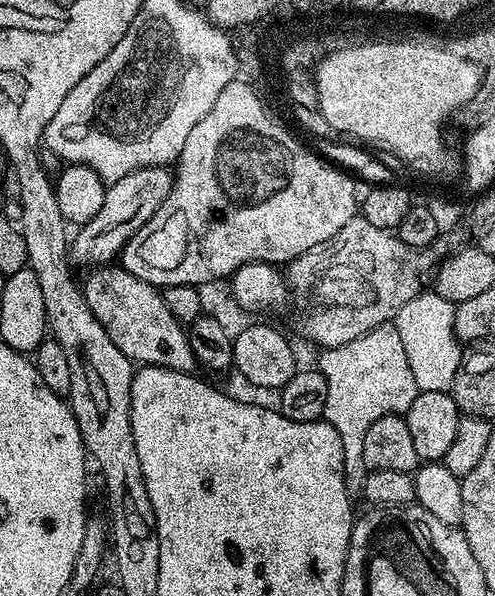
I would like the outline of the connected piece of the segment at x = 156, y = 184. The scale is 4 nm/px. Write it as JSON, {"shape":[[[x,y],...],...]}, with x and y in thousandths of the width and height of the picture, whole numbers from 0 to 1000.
{"shape":[[[285,280],[259,290],[259,297],[242,297],[242,304],[220,309],[200,357],[147,389],[137,408],[139,433],[172,451],[228,443],[257,404],[311,362],[315,351],[323,351],[349,309],[352,295],[335,280]]]}

